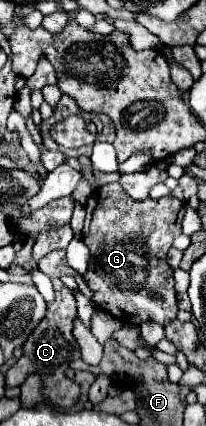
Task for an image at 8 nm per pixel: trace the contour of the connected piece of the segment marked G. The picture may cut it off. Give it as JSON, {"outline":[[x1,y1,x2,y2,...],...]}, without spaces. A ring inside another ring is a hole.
{"outline":[[115,182,93,192,85,210,83,242,91,250,91,260,83,278,93,292,95,304,119,320,127,320,129,316,145,316,143,320,149,316,149,320,157,324,169,324,175,320,179,310,173,290,175,280,165,256,173,238,181,234,185,202,179,202,173,196,137,202,121,188,119,182],[151,292,159,298,149,296]]}

